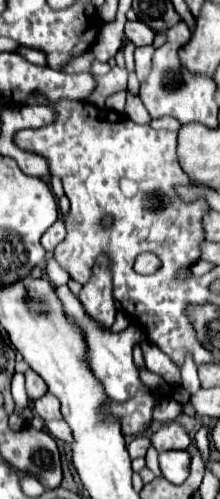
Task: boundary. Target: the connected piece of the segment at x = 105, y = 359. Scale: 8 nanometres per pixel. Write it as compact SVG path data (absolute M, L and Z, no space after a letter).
M57 286L55 288L55 294L57 298L61 300L63 304L63 310L65 314L75 320L75 324L83 330L83 336L85 336L85 342L87 342L87 364L93 372L93 376L103 384L105 392L109 398L113 400L127 400L131 396L135 396L139 392L139 388L143 388L143 382L139 380L139 370L137 366L133 364L133 356L131 356L131 350L135 346L135 342L139 342L143 338L143 330L139 330L137 326L129 326L127 330L115 334L113 330L109 328L103 328L99 326L83 308L83 304L79 302L79 298L67 288L67 286Z

